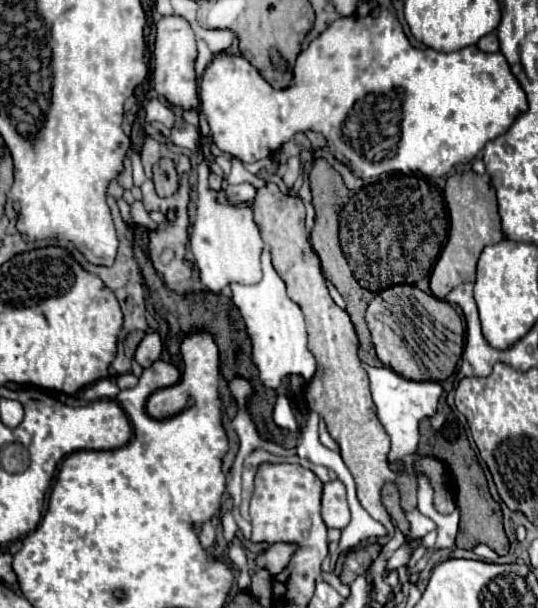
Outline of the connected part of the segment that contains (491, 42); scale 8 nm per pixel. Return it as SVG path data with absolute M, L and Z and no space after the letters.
M487 34L477 42L477 48L483 52L499 52L499 40L495 34Z

